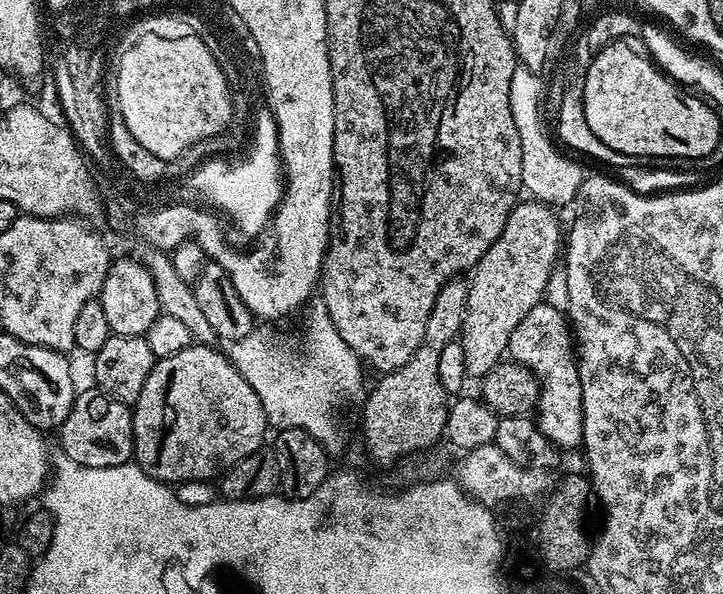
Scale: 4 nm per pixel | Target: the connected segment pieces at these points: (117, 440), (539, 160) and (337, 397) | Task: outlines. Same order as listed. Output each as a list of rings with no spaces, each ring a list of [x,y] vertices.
[[[99,390],[81,391],[72,403],[70,414],[58,429],[63,455],[82,466],[109,468],[133,459],[132,408]]]
[[[523,66],[517,67],[514,78],[510,82],[510,110],[514,114],[514,122],[520,131],[522,142],[522,182],[523,191],[528,192],[533,201],[549,206],[568,204],[580,195],[580,187],[586,175],[586,169],[571,160],[555,143],[548,141],[544,128],[540,125],[540,99],[544,96],[544,84],[541,77]]]
[[[316,305],[308,316],[302,348],[273,348],[260,328],[256,328],[245,338],[231,341],[227,345],[226,355],[258,395],[269,427],[277,431],[306,430],[323,445],[324,452],[332,460],[345,452],[346,442],[336,426],[333,413],[359,390],[363,367],[356,352],[350,350],[346,342],[342,341],[323,305]]]

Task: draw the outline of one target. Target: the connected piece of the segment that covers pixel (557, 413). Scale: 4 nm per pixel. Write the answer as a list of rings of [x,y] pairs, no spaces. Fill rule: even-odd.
[[[547,302],[534,306],[534,310],[530,310],[530,314],[518,322],[514,334],[510,334],[507,355],[523,368],[531,370],[541,383],[536,407],[539,430],[559,449],[579,449],[584,443],[582,386],[574,337],[565,313],[554,310],[554,306]]]

